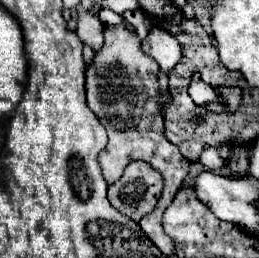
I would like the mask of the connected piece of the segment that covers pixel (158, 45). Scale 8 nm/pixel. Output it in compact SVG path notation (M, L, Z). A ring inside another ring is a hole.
M160 28L150 30L150 34L142 40L142 50L158 60L160 70L164 72L170 72L170 68L174 68L174 64L178 64L178 60L182 58L180 44L174 40L174 36L162 32Z

